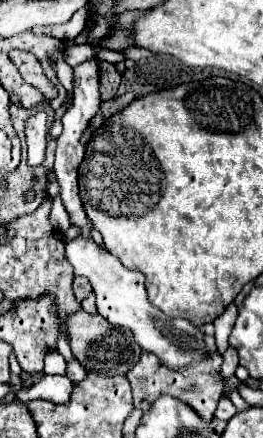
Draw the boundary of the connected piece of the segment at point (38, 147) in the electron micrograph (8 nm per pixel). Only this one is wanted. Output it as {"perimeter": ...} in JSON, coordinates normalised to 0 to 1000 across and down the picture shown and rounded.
{"perimeter":[[[141,256],[99,276],[99,322],[106,322],[106,372],[114,377],[152,377],[167,368],[179,304],[179,263],[171,256]]]}

